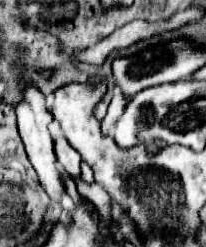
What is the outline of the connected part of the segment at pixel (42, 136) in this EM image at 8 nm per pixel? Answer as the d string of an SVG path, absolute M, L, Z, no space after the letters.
M29 87L25 91L25 99L17 105L17 121L19 121L19 135L21 135L21 139L25 143L25 149L27 149L27 157L31 161L31 165L35 167L41 185L45 187L47 195L53 201L61 201L61 197L65 193L65 183L63 183L61 171L57 167L57 157L55 157L55 151L53 151L55 143L53 143L53 137L49 135L49 127L47 127L53 121L53 115L51 115L51 111L47 111L45 95L41 91L37 91L35 87Z

